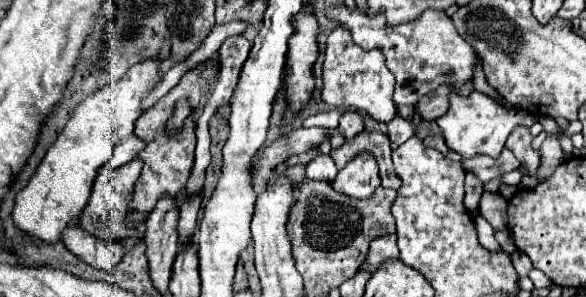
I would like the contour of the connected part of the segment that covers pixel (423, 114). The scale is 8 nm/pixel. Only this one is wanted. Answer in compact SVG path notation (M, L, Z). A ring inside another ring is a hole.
M470 83L470 87L450 87L450 85L442 85L442 87L438 87L438 91L434 91L434 95L422 97L418 101L418 105L416 105L416 113L420 115L420 119L422 121L434 121L440 115L444 115L446 109L448 109L448 93L452 89L460 91L462 95L468 95L472 91L472 83Z

